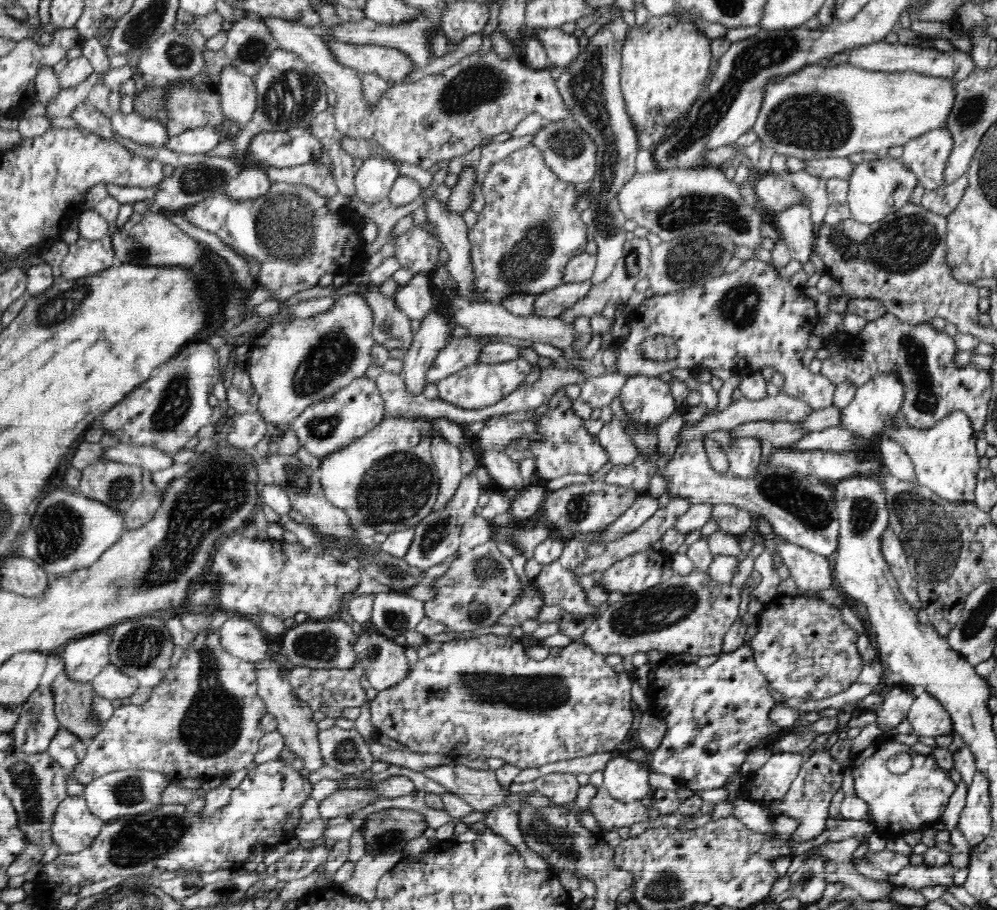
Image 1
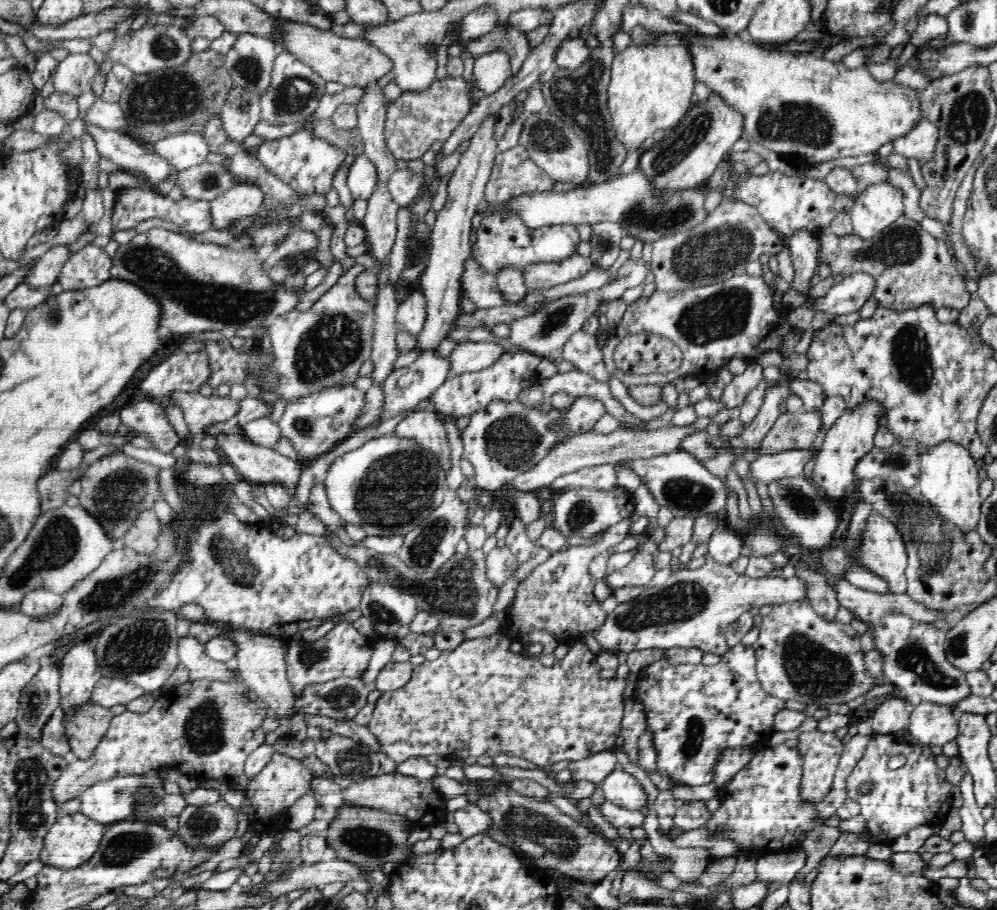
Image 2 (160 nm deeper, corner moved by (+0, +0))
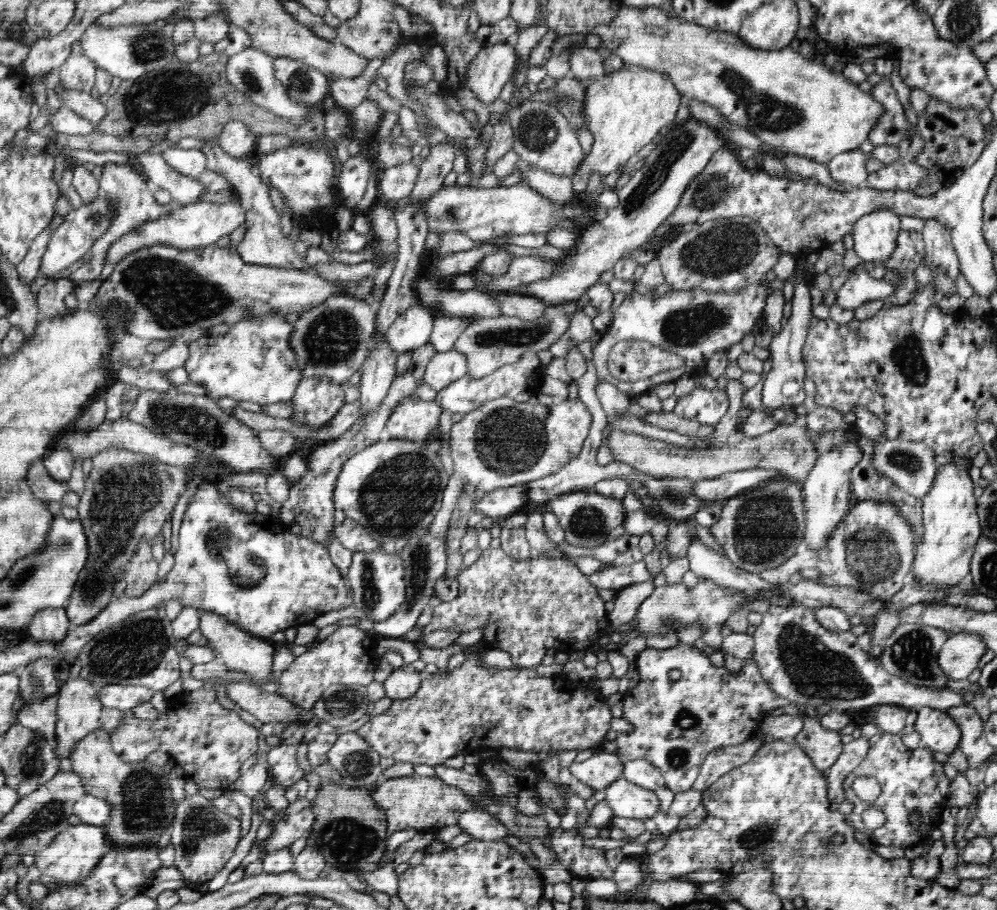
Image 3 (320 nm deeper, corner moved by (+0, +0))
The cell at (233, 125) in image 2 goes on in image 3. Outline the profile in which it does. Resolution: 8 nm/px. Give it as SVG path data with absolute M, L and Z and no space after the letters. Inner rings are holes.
M231 121L224 126L217 144L230 156L240 159L242 156L256 154L256 138L242 121Z

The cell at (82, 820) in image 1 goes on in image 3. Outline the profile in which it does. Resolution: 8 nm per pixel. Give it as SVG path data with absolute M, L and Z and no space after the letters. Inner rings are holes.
M78 824L78 826L69 826L67 830L54 836L54 840L46 848L36 851L35 865L46 875L52 876L59 882L69 882L69 884L78 884L84 880L100 858L109 850L110 843L105 828L100 826L89 826Z

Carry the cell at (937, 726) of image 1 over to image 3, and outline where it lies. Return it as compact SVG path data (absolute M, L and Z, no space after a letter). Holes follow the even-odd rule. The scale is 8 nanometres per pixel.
M928 706L917 708L915 730L921 736L920 745L931 752L952 754L959 748L960 727L942 709L933 709Z

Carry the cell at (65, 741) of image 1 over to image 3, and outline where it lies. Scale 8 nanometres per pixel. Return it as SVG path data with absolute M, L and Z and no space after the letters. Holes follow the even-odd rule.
M57 695L46 697L43 701L33 700L23 704L16 718L22 726L40 732L46 744L55 744L57 705Z

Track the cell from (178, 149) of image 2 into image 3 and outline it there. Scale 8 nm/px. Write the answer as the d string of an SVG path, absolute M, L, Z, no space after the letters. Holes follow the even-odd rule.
M169 146L163 150L162 155L176 172L184 176L198 179L200 174L208 169L205 154L198 149L180 149Z

